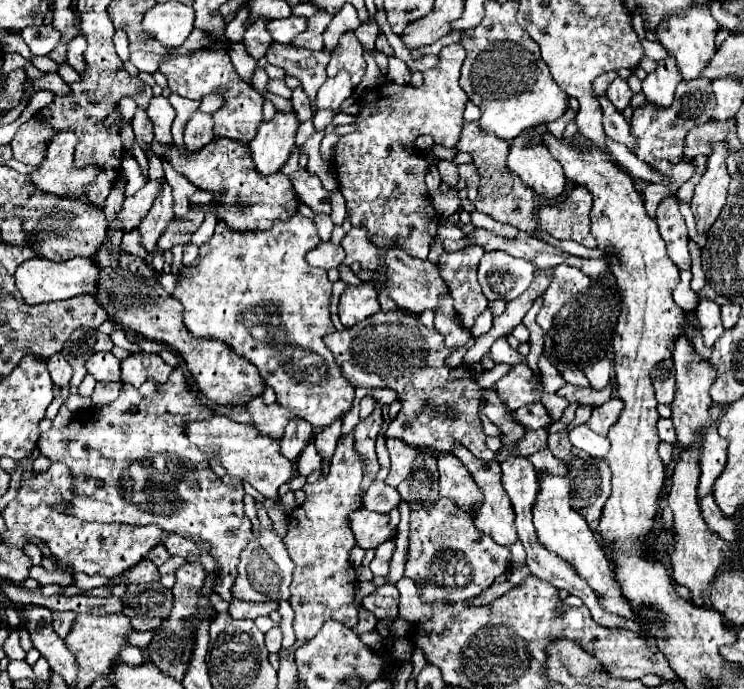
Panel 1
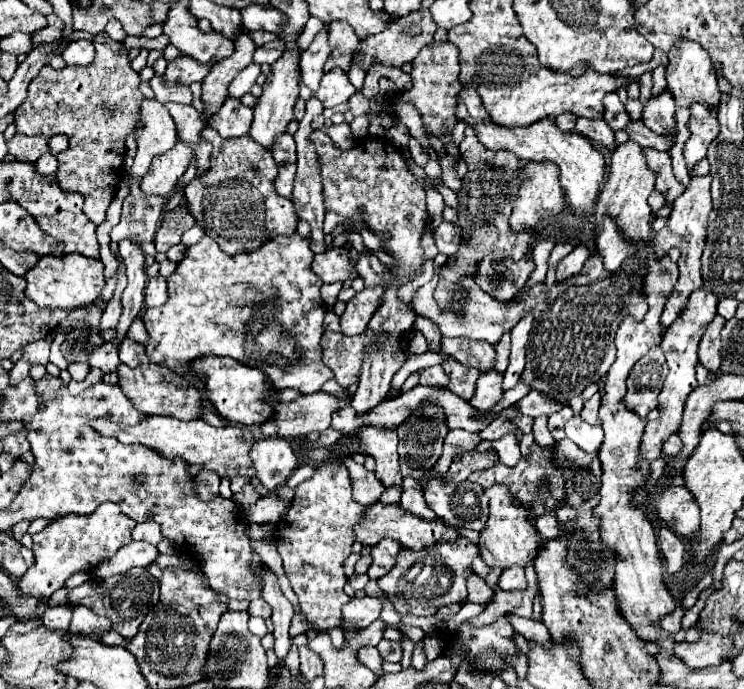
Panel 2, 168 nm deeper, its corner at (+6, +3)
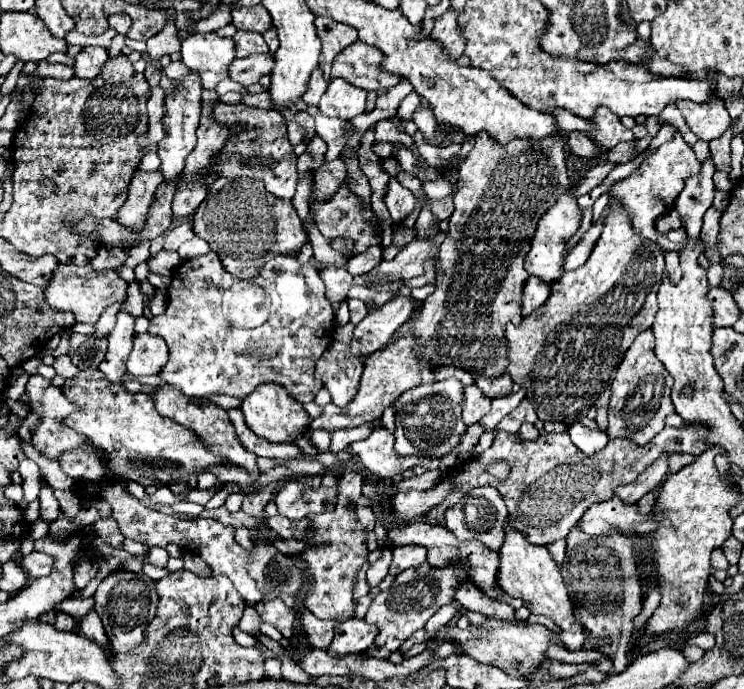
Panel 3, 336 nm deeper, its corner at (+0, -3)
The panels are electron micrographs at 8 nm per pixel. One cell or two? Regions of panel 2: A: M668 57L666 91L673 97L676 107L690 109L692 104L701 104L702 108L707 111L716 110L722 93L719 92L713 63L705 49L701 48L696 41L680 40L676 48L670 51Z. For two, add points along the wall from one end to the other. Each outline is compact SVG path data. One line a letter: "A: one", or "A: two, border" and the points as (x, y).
A: one

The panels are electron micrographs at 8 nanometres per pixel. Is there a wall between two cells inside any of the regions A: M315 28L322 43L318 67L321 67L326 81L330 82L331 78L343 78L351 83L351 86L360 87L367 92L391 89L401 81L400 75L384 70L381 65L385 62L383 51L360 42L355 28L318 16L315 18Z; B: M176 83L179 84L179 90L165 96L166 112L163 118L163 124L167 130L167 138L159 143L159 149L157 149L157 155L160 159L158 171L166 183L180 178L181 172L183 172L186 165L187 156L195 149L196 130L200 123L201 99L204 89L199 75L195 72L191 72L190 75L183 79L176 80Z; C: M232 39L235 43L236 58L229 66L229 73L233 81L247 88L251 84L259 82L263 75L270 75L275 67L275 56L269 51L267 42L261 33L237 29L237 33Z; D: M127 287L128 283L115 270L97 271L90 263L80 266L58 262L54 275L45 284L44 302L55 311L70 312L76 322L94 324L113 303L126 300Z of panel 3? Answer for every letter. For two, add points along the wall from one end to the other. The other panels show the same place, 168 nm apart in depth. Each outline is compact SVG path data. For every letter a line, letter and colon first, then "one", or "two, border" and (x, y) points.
A: two, border (358, 40), (347, 46), (332, 61), (329, 72), (332, 77)
B: one
C: two, border (270, 52), (252, 53), (249, 56), (236, 58)
D: one

